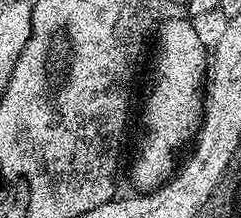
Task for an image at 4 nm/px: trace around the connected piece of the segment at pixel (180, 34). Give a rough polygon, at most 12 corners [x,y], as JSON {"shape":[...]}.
{"shape":[[159,25],[133,189],[174,177],[202,127],[208,46]]}

